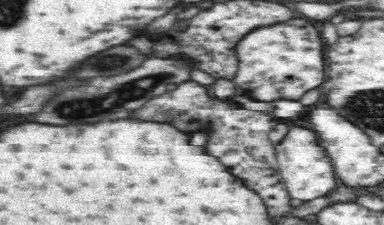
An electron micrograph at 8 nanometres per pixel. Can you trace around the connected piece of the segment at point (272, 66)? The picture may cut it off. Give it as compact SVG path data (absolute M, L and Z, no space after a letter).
M294 18L290 24L280 24L278 28L258 28L249 32L250 36L238 42L238 74L234 82L246 92L246 96L262 102L270 100L300 100L300 96L312 88L319 88L324 76L324 39L320 31L306 18Z

